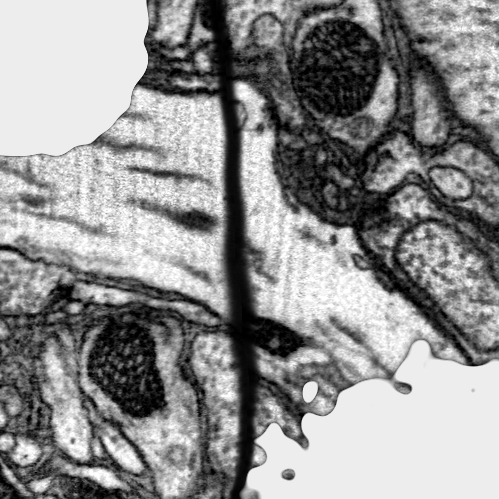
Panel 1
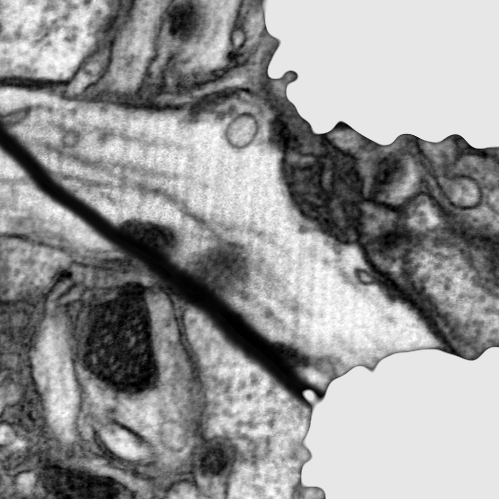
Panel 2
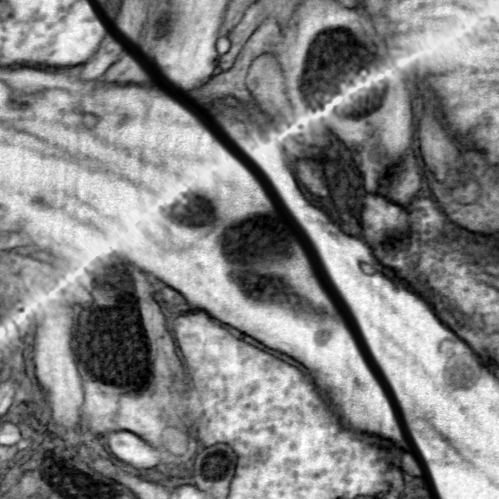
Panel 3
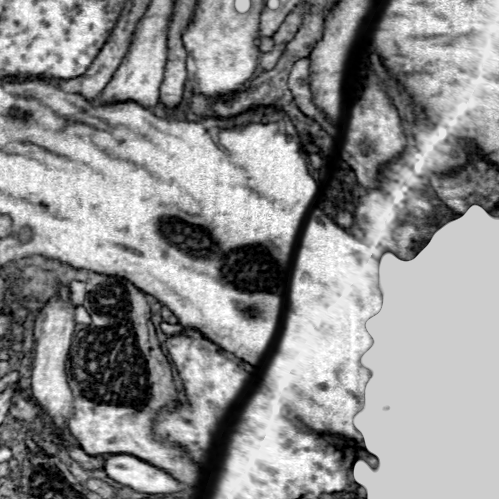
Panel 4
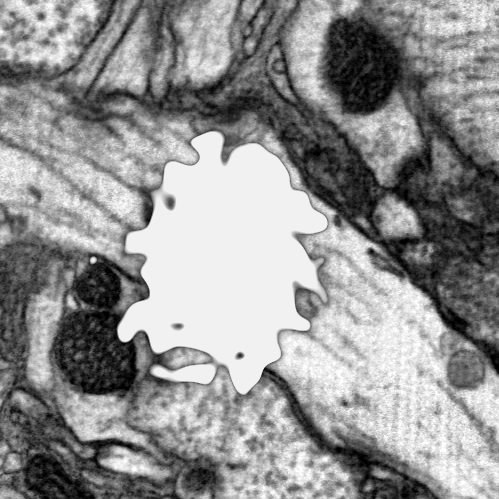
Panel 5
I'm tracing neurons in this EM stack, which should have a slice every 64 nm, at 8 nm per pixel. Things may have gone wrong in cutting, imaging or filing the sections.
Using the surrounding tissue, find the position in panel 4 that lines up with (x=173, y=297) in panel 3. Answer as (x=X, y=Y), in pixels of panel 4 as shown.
(x=168, y=318)

